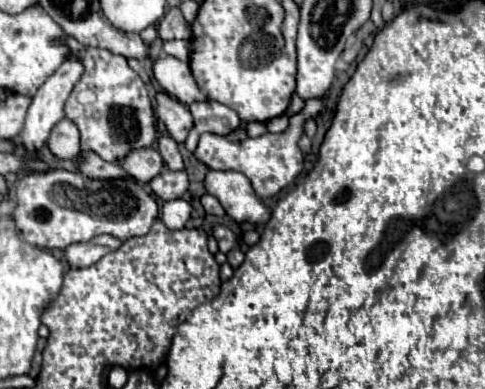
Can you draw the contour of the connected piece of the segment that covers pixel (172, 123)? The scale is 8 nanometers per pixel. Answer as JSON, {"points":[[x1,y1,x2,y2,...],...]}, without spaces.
{"points":[[165,92,157,94,157,116,159,120,165,122,171,138,175,138,175,142,179,144,187,140,191,126,195,126,195,120,191,118,189,108]]}

